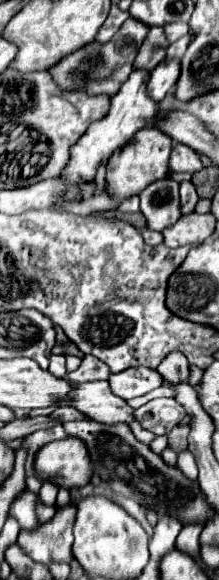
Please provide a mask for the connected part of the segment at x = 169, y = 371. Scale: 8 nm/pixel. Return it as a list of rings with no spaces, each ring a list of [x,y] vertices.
[[[170,352],[170,356],[166,356],[162,360],[162,364],[158,366],[158,372],[162,374],[164,382],[182,382],[188,380],[188,360],[186,356],[182,356],[182,352]]]

